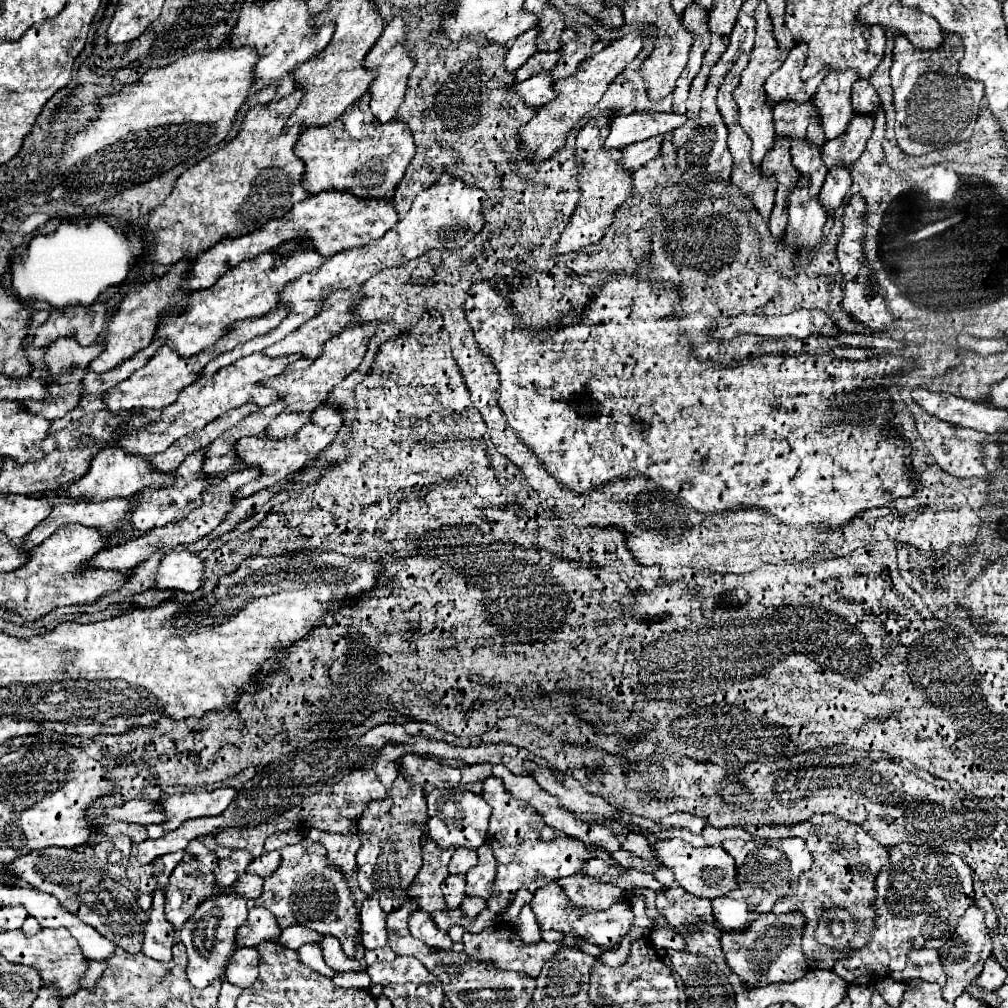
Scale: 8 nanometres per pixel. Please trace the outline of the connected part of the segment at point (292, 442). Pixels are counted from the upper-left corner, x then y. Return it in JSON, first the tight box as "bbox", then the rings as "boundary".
{"bbox":[233,406,343,498],"boundary":[[[319,406],[309,422],[293,436],[293,438],[285,438],[281,442],[265,442],[265,438],[241,438],[239,442],[235,442],[235,454],[237,454],[237,460],[243,462],[245,466],[251,466],[251,468],[259,468],[261,474],[259,478],[255,478],[253,482],[241,486],[233,498],[247,498],[259,490],[265,490],[265,488],[271,488],[275,486],[277,482],[293,476],[299,468],[303,468],[311,458],[315,458],[325,446],[329,446],[335,438],[335,434],[339,432],[339,428],[343,426],[343,416],[333,408],[333,406]]]}

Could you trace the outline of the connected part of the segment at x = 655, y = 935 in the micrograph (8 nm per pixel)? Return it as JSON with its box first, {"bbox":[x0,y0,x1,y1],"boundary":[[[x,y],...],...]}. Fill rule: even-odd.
{"bbox":[651,928,685,950],"boundary":[[[657,928],[651,932],[651,942],[657,946],[657,948],[665,948],[665,950],[683,950],[685,948],[685,940],[675,934],[671,928]]]}

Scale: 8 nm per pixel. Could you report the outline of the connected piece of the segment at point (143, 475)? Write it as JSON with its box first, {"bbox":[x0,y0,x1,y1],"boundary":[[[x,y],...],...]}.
{"bbox":[65,446,173,502],"boundary":[[[107,446],[97,456],[93,456],[87,474],[81,476],[79,480],[71,482],[71,486],[69,486],[69,490],[65,494],[69,498],[73,498],[73,500],[101,502],[101,500],[109,500],[109,498],[131,498],[133,494],[137,494],[137,492],[141,492],[145,488],[159,490],[159,488],[169,486],[171,480],[173,480],[173,474],[161,474],[161,472],[151,470],[149,462],[145,458],[129,456],[121,448]]]}

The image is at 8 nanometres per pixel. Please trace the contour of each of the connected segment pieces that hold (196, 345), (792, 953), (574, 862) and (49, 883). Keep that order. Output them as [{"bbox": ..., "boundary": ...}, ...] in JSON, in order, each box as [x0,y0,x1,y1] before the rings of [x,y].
[{"bbox":[155,250,325,358],"boundary":[[[305,250],[305,254],[297,254],[297,258],[277,258],[273,252],[259,254],[257,258],[241,262],[239,266],[229,270],[211,288],[189,294],[185,310],[179,310],[181,314],[173,314],[173,318],[169,318],[167,314],[159,322],[155,334],[157,338],[165,338],[165,344],[171,346],[181,358],[193,358],[203,348],[209,348],[219,338],[223,338],[233,328],[235,322],[247,318],[259,318],[261,314],[273,310],[281,286],[285,286],[285,282],[291,282],[293,278],[299,278],[309,270],[317,270],[321,262],[325,262],[325,258],[315,250]]]},{"bbox":[721,912,809,986],"boundary":[[[787,912],[787,914],[759,914],[757,920],[747,926],[747,930],[723,932],[721,946],[727,958],[729,968],[747,982],[747,986],[759,986],[765,982],[793,982],[807,974],[809,966],[805,954],[801,950],[801,938],[805,930],[805,916],[803,912]]]},{"bbox":[479,776,591,914],"boundary":[[[491,776],[483,780],[483,792],[479,796],[485,798],[485,802],[493,808],[487,842],[493,848],[493,854],[499,862],[497,882],[495,882],[497,898],[489,900],[489,908],[495,914],[501,914],[507,908],[507,900],[511,900],[519,888],[527,888],[531,894],[535,894],[535,890],[545,886],[547,882],[577,874],[581,862],[585,858],[591,858],[583,842],[569,838],[553,828],[549,828],[549,836],[547,836],[547,826],[541,820],[541,816],[531,806],[525,806],[525,802],[517,802],[515,798],[509,798],[499,778]]]},{"bbox":[7,848,145,952],"boundary":[[[43,848],[15,858],[11,864],[7,864],[7,870],[13,872],[13,876],[21,882],[55,896],[67,912],[93,926],[101,936],[115,942],[115,946],[127,952],[141,950],[145,914],[137,906],[133,892],[119,880],[113,880],[103,868],[99,868],[95,858],[89,858],[75,848]]]}]

